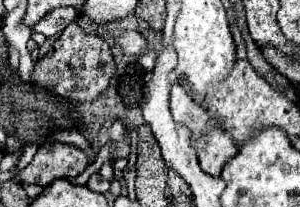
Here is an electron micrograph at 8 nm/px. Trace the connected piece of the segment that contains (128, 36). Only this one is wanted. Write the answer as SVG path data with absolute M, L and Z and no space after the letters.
M124 30L118 36L118 46L120 46L122 54L140 54L146 50L146 40L136 30Z

